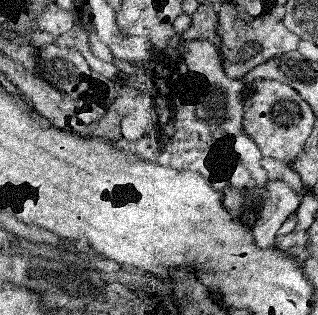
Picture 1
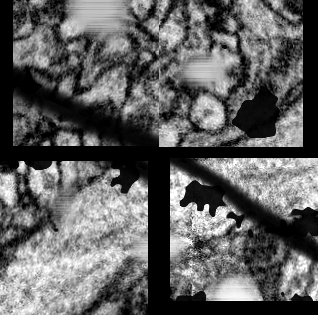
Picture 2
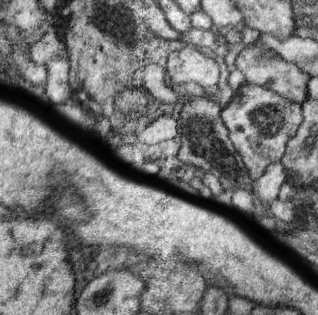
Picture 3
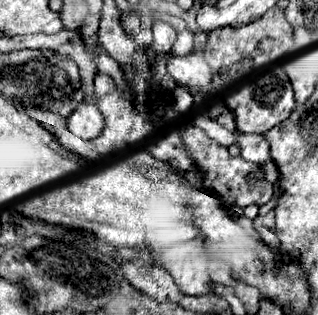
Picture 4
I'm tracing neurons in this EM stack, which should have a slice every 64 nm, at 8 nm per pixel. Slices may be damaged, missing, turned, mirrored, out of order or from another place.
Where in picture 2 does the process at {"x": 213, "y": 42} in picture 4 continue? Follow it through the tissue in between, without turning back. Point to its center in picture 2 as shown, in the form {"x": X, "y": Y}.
{"x": 41, "y": 46}

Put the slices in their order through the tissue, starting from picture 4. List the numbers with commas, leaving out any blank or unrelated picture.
4, 1, 2, 3

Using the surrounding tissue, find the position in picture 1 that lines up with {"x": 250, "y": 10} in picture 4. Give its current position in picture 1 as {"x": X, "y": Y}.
{"x": 252, "y": 4}

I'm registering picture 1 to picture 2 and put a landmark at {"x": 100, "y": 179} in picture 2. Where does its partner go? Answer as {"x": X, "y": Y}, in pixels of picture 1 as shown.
{"x": 219, "y": 198}

